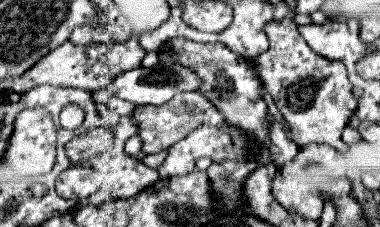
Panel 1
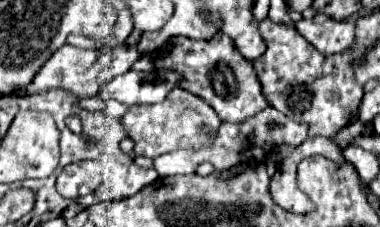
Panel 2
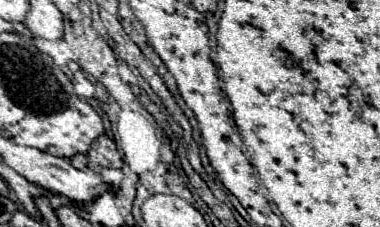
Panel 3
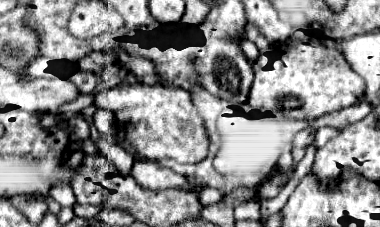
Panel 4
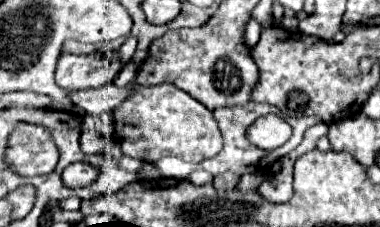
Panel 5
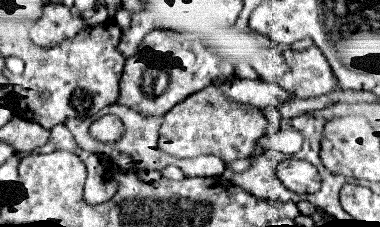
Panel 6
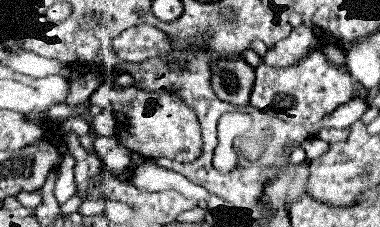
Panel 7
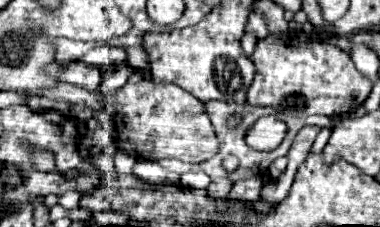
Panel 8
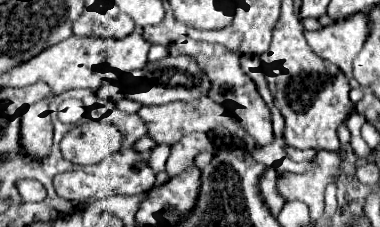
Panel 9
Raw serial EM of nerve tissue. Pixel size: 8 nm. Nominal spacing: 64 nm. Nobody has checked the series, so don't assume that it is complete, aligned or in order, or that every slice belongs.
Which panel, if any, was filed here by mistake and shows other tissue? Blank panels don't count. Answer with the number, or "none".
3

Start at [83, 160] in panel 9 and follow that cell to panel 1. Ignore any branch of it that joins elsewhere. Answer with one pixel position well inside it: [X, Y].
[94, 142]

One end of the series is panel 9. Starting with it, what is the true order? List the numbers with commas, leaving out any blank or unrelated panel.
9, 1, 2, 6, 5, 8, 4, 7

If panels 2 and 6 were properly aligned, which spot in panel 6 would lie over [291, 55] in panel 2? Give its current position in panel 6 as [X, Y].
[88, 55]

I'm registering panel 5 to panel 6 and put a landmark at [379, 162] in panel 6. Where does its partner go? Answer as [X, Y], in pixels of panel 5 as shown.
[0, 162]

